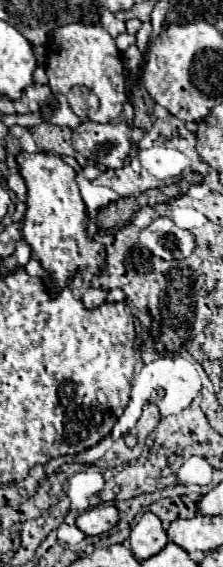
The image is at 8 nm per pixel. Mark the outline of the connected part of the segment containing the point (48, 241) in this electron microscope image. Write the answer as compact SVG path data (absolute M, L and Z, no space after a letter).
M20 151L16 161L20 167L20 175L24 177L28 187L28 209L22 221L22 237L32 247L32 253L40 259L42 267L50 273L50 279L44 281L48 289L60 291L62 287L66 287L76 271L100 273L104 265L104 249L100 243L86 237L84 223L88 215L76 183L74 169L66 165L62 157L46 151Z

